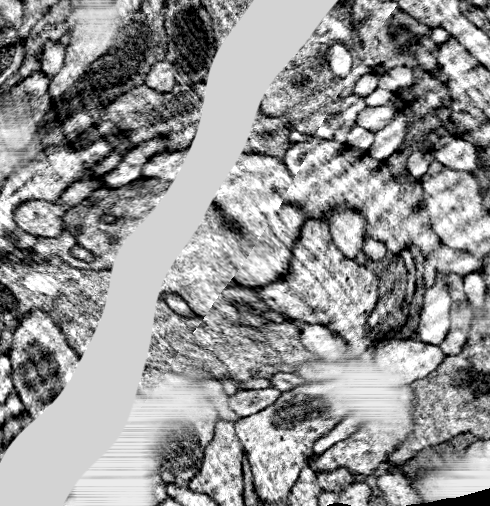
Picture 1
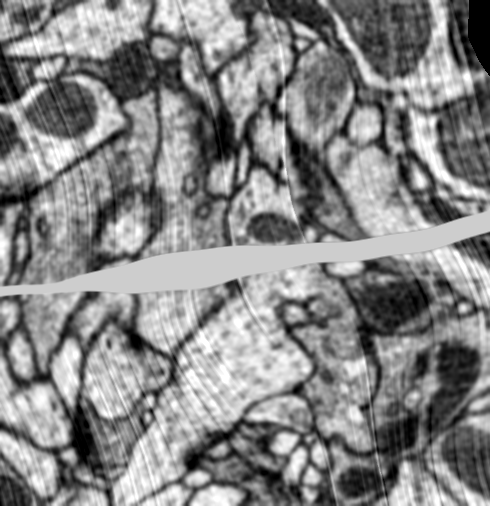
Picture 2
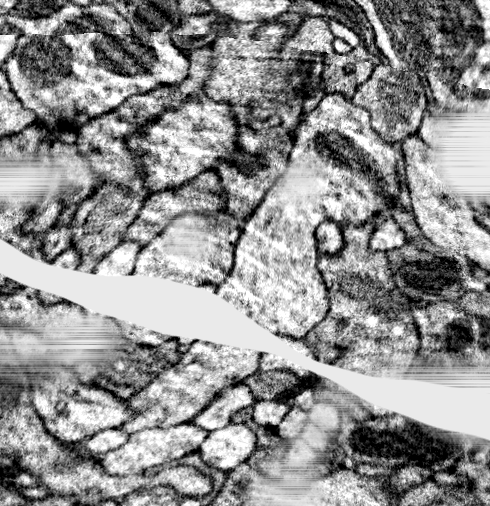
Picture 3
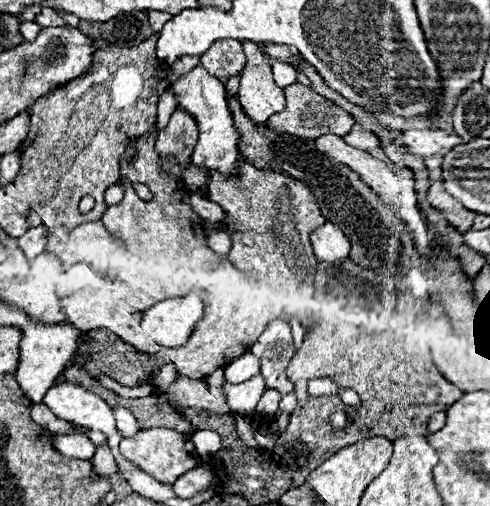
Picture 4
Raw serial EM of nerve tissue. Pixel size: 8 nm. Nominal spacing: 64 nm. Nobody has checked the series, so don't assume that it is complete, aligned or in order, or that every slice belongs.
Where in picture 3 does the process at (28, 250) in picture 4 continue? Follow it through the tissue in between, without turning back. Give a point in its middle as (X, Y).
(54, 242)

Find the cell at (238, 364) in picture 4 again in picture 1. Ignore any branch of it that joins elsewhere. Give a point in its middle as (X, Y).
(360, 137)

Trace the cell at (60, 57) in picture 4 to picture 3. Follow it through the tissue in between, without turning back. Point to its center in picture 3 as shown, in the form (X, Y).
(67, 76)

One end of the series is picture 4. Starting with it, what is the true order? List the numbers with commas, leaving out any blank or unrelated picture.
4, 1, 2, 3

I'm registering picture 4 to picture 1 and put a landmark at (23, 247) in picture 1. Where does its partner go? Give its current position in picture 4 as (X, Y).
(161, 96)

